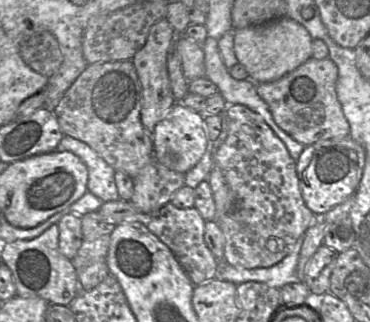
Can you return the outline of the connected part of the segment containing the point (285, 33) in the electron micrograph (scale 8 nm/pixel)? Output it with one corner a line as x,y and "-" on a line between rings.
282,17
259,26
233,30
234,53
255,83
281,79
312,58
313,38
307,29
289,17

